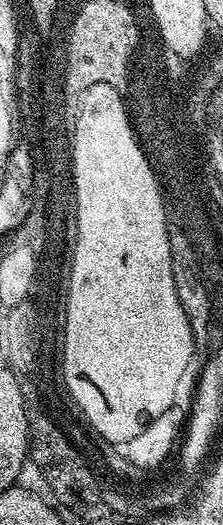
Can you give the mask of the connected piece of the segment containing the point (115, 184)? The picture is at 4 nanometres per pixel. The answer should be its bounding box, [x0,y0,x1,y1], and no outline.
[65,82,197,440]

